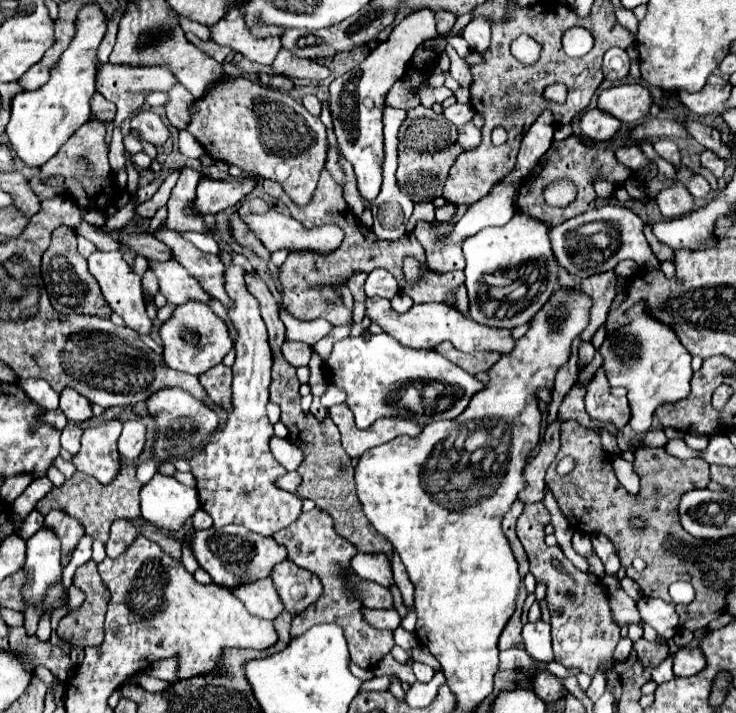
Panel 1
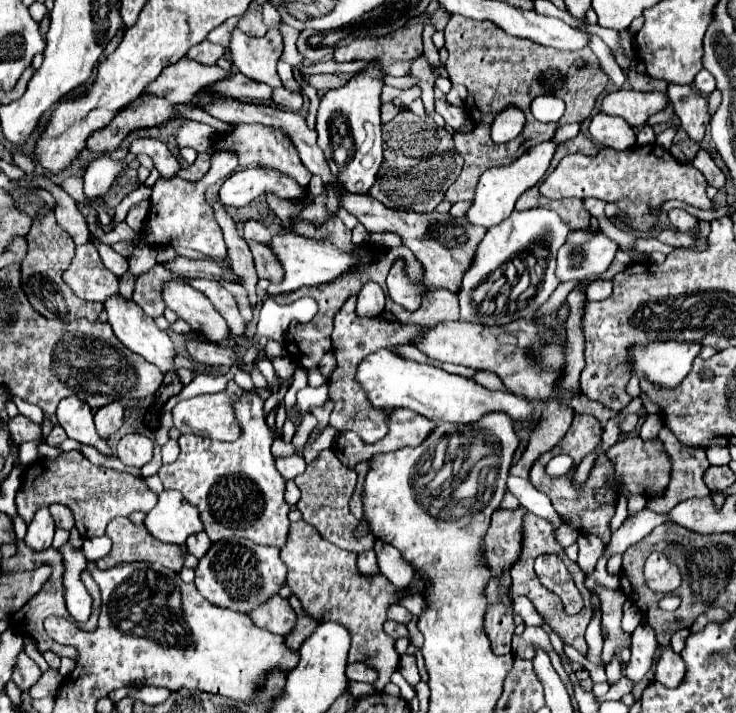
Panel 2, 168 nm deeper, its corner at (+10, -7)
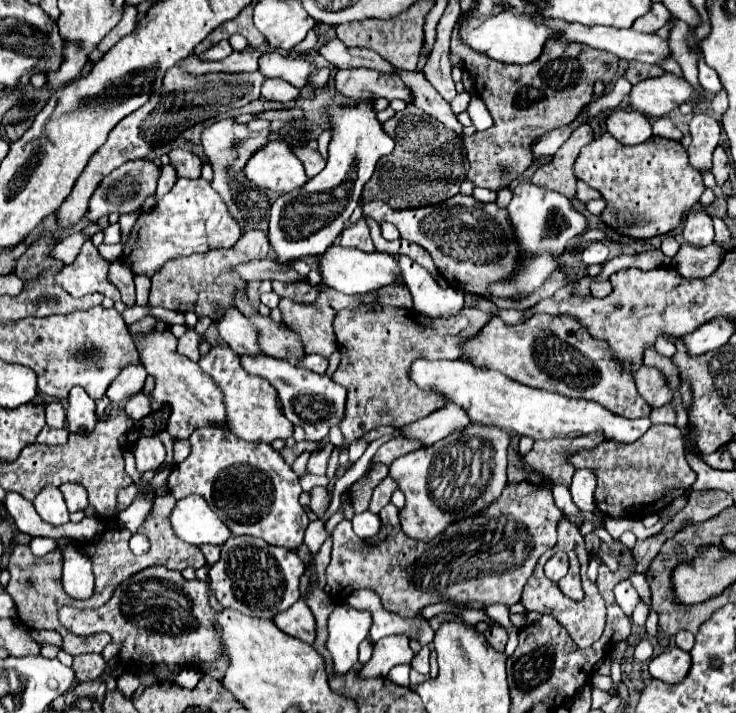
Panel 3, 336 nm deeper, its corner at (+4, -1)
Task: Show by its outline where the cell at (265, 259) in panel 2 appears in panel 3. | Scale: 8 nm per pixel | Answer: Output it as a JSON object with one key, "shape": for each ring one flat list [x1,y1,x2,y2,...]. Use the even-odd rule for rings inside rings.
{"shape":[[304,280,298,282,272,282,272,288,278,296,286,296,294,302,302,302,302,304,312,304,318,296,318,290,314,286,310,286]]}

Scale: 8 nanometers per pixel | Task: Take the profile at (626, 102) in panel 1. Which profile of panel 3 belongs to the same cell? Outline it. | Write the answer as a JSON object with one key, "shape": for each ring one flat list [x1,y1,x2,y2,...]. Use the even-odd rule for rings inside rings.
{"shape":[[674,74,646,78,632,86,628,94,630,108,648,118,660,118,686,102,692,90,694,88,686,80,676,78]]}

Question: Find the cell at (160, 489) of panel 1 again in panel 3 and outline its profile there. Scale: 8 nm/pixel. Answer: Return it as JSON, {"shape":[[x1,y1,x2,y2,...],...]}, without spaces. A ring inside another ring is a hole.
{"shape":[[186,496,176,502,170,514,174,534,188,544,216,544,222,546,232,532,228,526,210,510,202,496]]}

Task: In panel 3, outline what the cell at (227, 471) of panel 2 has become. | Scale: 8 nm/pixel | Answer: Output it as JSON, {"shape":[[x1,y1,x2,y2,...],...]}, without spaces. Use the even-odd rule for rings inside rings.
{"shape":[[207,426,198,428,190,434,190,454,184,462,176,464,168,476,168,492,180,500,188,494,200,494,208,502,208,506,216,512,216,516,228,524,232,534,248,534,262,538,268,544,284,546,288,550,296,550,302,544,304,530,308,526,308,516,298,502,302,492,298,476,292,472,292,466,274,450,270,444,252,444,240,438,234,438,229,430]]}

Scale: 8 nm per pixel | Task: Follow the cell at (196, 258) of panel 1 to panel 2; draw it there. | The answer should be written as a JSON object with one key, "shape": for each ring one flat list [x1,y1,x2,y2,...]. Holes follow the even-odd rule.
{"shape":[[192,278,190,280,190,286,192,288,198,288,202,294,206,294,210,298,210,302,216,306,216,310,222,314,222,318,228,322,230,326,230,332,236,334,236,336,242,336,246,332,246,324,244,324,244,318,240,316,238,312,238,304,236,304,236,298,226,290,222,288,220,282,214,282,214,280,204,280,204,278]]}

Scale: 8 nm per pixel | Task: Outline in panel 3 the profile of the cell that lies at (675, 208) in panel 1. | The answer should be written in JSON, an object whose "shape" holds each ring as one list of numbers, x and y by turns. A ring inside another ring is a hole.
{"shape":[[704,210,688,212,686,220,684,220,682,236,692,246,708,246,708,244,712,244,714,242,714,228,712,228,710,214,704,212]]}

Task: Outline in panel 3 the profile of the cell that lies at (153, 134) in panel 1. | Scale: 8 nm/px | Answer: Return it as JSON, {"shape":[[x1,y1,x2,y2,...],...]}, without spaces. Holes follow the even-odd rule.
{"shape":[[174,148,168,152,168,158,176,170,178,176,184,178,200,178,200,168,202,168,202,160,192,154,190,150,184,148]]}

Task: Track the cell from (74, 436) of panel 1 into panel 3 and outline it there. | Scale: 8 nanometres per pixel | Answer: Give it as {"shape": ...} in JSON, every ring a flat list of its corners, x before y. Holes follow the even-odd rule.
{"shape":[[58,400,50,402,50,404,46,406,46,424,48,424,50,428,64,428,64,420,66,420,66,416,64,416,62,404,60,404]]}

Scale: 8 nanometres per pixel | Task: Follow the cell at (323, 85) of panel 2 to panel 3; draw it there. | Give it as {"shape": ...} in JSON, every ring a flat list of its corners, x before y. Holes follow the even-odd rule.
{"shape":[[366,68,336,70,334,88,346,98,402,98,410,102,410,92,396,74,380,74]]}

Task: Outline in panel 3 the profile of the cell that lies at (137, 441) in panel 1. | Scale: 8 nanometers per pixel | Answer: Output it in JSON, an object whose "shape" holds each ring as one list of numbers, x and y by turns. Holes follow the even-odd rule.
{"shape":[[144,436,140,438,134,448,134,458,136,458,136,468,138,472,146,472,146,470,154,470,158,468,164,458,166,458,166,450,164,450,164,444,160,442,158,436]]}

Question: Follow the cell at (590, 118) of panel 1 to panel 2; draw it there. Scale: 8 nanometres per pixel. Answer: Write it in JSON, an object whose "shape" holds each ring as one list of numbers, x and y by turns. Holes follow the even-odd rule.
{"shape":[[602,112,592,118,590,134,598,146,608,146,614,150,626,150,636,144,636,132,628,122]]}

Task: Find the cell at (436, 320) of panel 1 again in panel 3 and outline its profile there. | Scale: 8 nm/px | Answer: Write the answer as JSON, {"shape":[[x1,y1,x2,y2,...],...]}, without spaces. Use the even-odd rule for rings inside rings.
{"shape":[[534,314,518,326,508,326,500,318,492,318,476,336,464,340,460,348,464,350,464,358,476,368,498,370,524,386,564,394,568,398,592,400,630,420,648,418,650,414,650,406,638,394,634,380,620,372,620,364,616,364,612,352,598,340,592,340,586,328,568,314]]}

